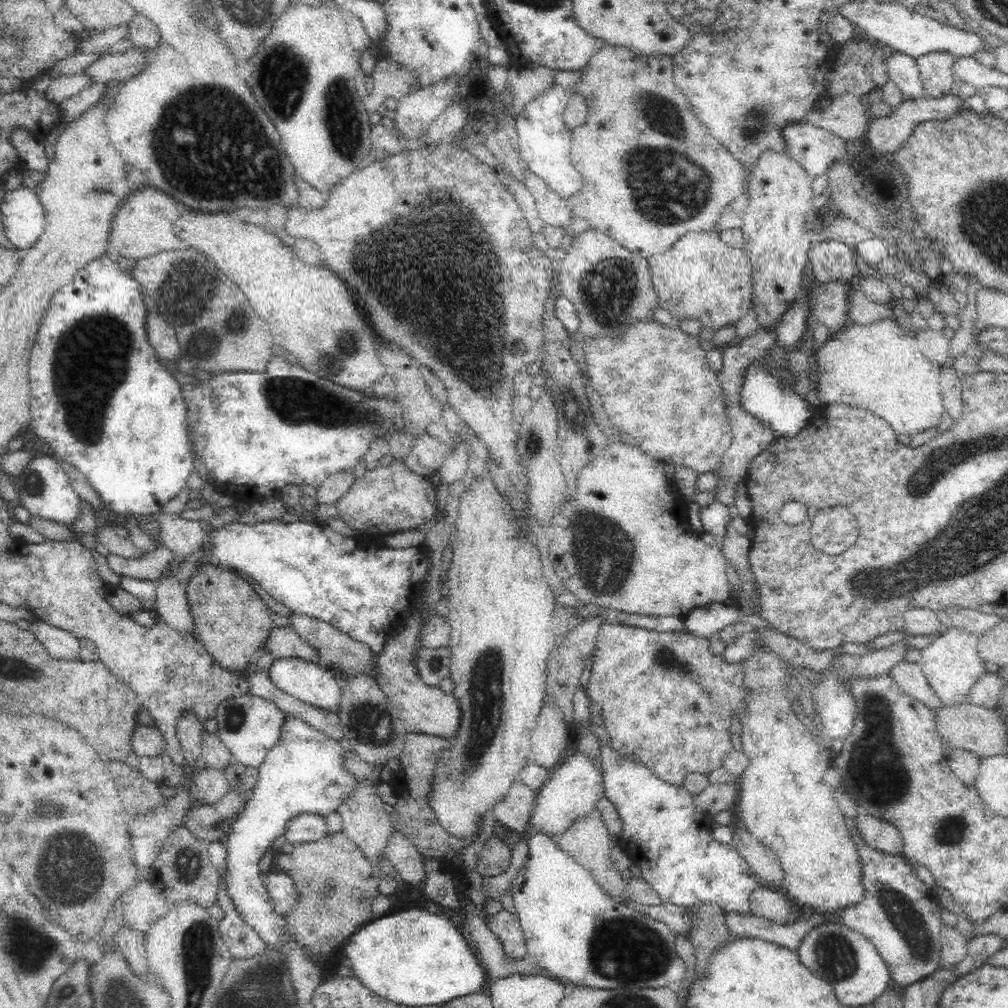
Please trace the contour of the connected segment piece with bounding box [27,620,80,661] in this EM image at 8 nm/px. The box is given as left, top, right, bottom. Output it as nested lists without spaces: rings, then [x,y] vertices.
[[[38,620],[30,622],[27,630],[36,635],[36,639],[44,645],[50,657],[69,661],[79,660],[79,638],[71,632]]]

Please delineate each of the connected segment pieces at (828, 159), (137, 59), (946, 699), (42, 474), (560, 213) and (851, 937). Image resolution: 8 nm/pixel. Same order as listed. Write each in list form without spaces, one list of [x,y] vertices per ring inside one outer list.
[[[803,121],[786,124],[782,139],[787,153],[806,169],[813,180],[825,174],[834,160],[848,156],[844,139]]]
[[[129,48],[125,53],[116,51],[112,54],[98,57],[92,64],[86,66],[82,73],[90,83],[106,84],[116,80],[128,80],[138,75],[148,65],[144,55],[138,48]]]
[[[952,627],[936,637],[928,646],[920,649],[921,659],[918,663],[931,690],[943,706],[954,708],[967,704],[972,686],[985,673],[984,662],[977,654],[978,642],[979,637]]]
[[[40,456],[28,462],[28,466],[17,477],[10,477],[16,487],[21,504],[26,507],[32,517],[40,517],[54,522],[64,522],[70,525],[78,516],[81,498],[68,482],[64,469],[54,462],[54,458]]]
[[[525,170],[526,180],[524,184],[536,198],[536,206],[540,212],[540,219],[544,220],[546,226],[562,228],[567,234],[571,226],[573,215],[571,208],[567,205],[566,199],[550,190],[540,178],[536,178],[534,173]]]
[[[822,922],[808,930],[797,948],[799,961],[834,989],[843,1006],[870,1005],[888,988],[891,974],[878,949],[859,932],[841,922]]]

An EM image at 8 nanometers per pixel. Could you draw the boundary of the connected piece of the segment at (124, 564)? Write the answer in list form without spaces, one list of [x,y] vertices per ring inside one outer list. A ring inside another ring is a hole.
[[[160,544],[154,552],[146,553],[141,559],[127,559],[109,554],[107,566],[114,574],[156,583],[156,578],[160,576],[160,572],[169,564],[173,556],[171,550]]]

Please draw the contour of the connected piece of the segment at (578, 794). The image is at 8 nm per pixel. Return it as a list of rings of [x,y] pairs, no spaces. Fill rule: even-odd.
[[[577,750],[565,764],[558,766],[551,772],[549,779],[537,790],[537,797],[529,820],[531,832],[544,832],[552,838],[559,838],[566,834],[570,827],[580,819],[585,819],[592,811],[596,811],[599,800],[605,796],[603,771],[597,768],[592,759],[584,752]]]

